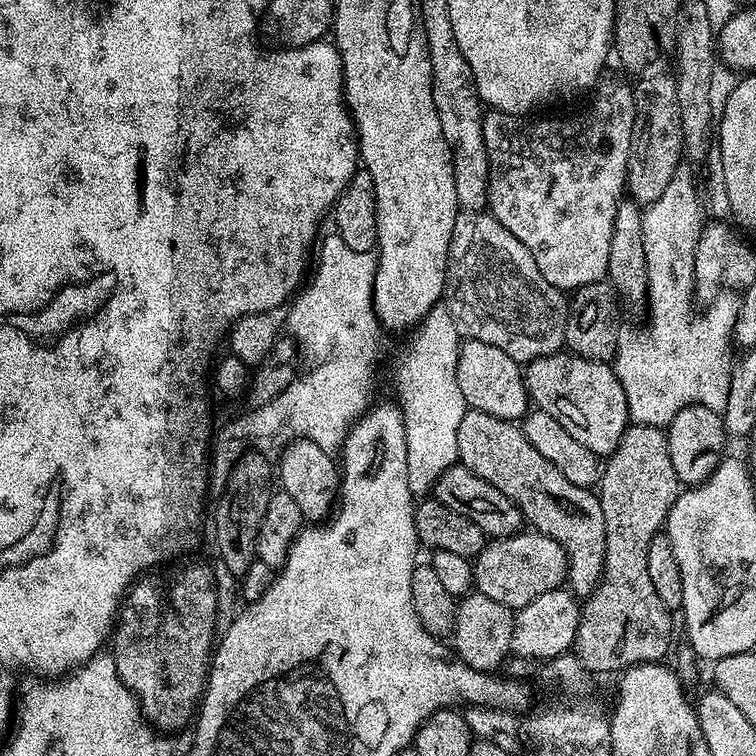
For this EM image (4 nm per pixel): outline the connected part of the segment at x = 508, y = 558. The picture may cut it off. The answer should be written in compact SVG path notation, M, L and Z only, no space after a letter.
M521 530L515 536L489 539L474 558L472 578L475 591L502 602L502 606L519 610L567 581L568 555L554 538L535 530Z

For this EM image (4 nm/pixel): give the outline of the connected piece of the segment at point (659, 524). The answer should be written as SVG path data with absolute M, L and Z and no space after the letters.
M632 424L622 434L622 442L616 447L611 456L607 457L600 474L600 483L598 485L598 495L600 505L602 506L602 518L606 522L606 558L604 559L604 573L600 575L600 584L595 588L591 596L583 601L582 611L580 614L580 625L576 635L574 645L574 655L584 663L584 667L589 673L596 672L616 672L619 673L625 668L633 668L635 664L651 664L660 662L669 655L670 646L668 643L672 640L672 616L673 613L658 598L658 593L654 591L654 586L650 582L650 570L646 567L646 550L650 546L650 538L661 535L662 529L668 523L668 511L674 506L677 496L682 491L682 485L678 474L674 474L674 462L670 462L670 450L668 449L668 437L665 429L655 428L654 426L642 426L641 424Z

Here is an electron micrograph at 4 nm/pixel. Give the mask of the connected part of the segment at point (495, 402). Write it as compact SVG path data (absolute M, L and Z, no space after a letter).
M464 340L461 343L456 377L458 390L462 390L462 398L468 408L513 422L523 421L530 411L530 397L521 365L510 358L510 354L498 350L498 346L490 346L490 342Z

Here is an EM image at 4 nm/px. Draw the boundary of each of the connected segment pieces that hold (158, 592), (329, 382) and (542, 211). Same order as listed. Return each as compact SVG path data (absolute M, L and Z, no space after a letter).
M196 560L190 561L189 564L180 563L184 562L176 562L171 566L164 566L159 570L149 571L147 574L141 575L139 579L133 583L120 605L118 619L115 621L114 631L110 636L110 651L116 663L120 680L132 691L132 695L136 697L136 703L140 706L140 714L144 717L145 721L147 721L153 729L161 728L161 730L164 731L161 733L164 734L179 733L176 731L178 731L179 728L186 727L187 724L189 727L190 721L193 719L194 713L197 711L198 705L204 695L210 667L210 657L214 651L214 641L218 636L218 628L216 632L216 576L212 573L211 566L208 564L199 564Z
M335 234L323 240L324 237L318 244L320 265L316 273L314 268L287 309L287 331L302 349L302 371L278 398L266 402L266 406L251 409L249 416L230 421L228 428L215 433L210 444L208 470L213 485L227 484L238 459L236 448L252 449L272 458L299 438L329 450L339 449L353 424L373 403L372 379L376 376L382 333L382 325L372 308L377 253L350 250Z
M604 78L599 81L594 92L596 97L593 98L588 112L582 113L581 116L572 116L569 120L532 120L536 118L529 118L527 115L511 116L509 112L495 110L485 111L484 114L482 134L486 142L486 158L488 159L487 211L491 212L494 218L498 218L498 222L506 226L506 230L510 230L510 234L514 234L514 238L518 238L518 242L522 242L522 246L530 250L530 254L534 254L534 262L538 262L538 270L542 270L542 278L546 278L550 286L561 290L575 290L584 284L599 284L608 274L610 238L614 234L614 214L625 195L628 183L630 134L634 134L634 114L636 113L636 99L632 93L633 85L627 84L624 80L608 79Z

